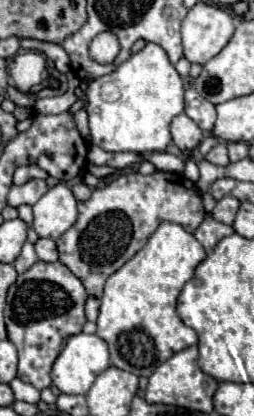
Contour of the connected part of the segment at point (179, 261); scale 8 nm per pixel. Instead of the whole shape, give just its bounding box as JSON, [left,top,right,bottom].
[96,222,206,376]

